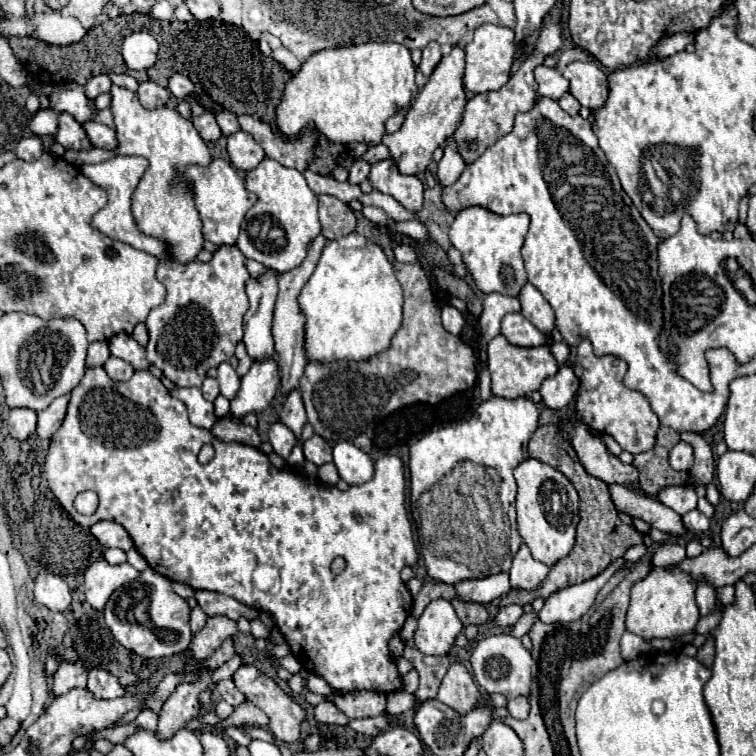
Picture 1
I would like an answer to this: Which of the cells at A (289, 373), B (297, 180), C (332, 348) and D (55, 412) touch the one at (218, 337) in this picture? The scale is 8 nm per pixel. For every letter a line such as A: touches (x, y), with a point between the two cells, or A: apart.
A: apart
B: touches (241, 251)
C: apart
D: apart

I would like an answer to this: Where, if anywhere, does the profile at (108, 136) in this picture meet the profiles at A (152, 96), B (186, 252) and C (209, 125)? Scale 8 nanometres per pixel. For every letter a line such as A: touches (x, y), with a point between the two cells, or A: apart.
A: apart
B: touches (108, 149)
C: apart

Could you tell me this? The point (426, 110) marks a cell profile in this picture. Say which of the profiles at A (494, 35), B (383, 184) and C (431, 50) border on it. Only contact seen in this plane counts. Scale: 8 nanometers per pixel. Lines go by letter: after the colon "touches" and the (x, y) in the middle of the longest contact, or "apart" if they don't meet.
A: touches (463, 73)
B: touches (399, 170)
C: touches (435, 68)

